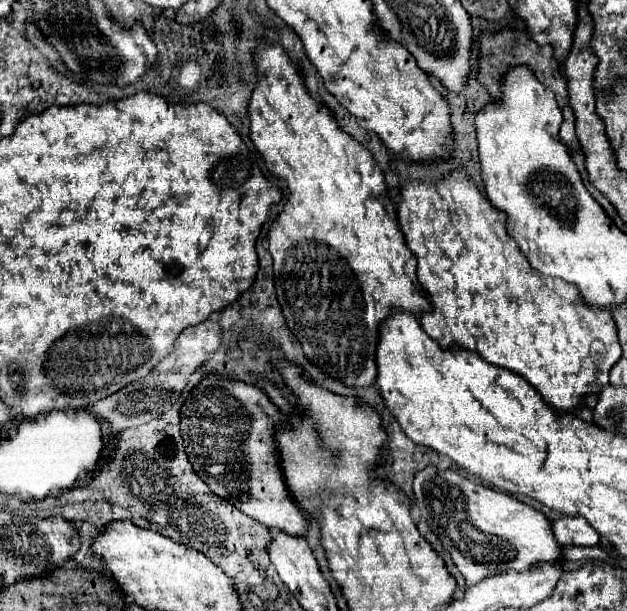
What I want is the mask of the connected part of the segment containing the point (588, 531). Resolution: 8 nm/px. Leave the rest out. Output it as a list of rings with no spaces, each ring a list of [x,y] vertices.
[[[562,517],[552,523],[552,529],[562,545],[594,547],[600,543],[600,535],[582,517]]]

